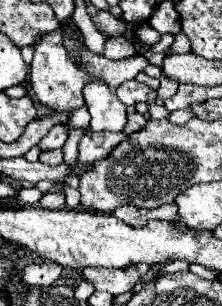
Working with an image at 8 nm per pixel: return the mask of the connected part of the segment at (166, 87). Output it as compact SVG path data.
M160 77L160 87L158 87L158 99L168 99L176 93L176 87L178 83L172 83L172 81L166 81Z

